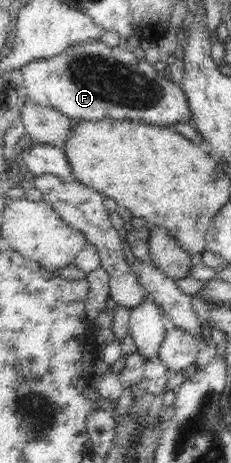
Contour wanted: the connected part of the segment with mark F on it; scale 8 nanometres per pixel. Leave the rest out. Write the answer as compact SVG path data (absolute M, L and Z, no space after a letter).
M100 40L77 43L48 59L29 61L20 68L20 72L28 98L33 103L53 108L69 119L95 122L111 118L170 128L176 123L191 120L187 95L181 86L162 76L154 66L139 60L133 51L123 45L109 47Z

